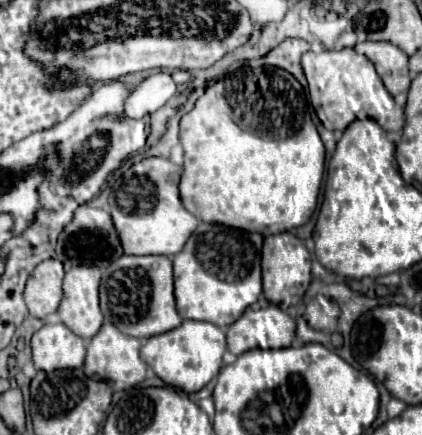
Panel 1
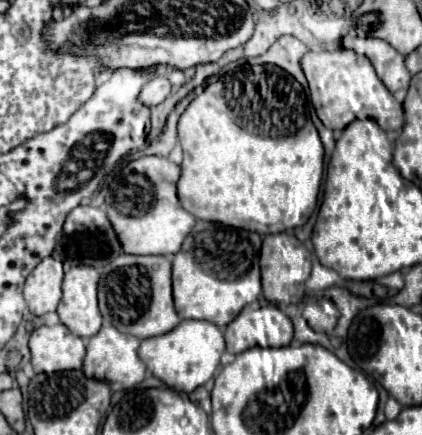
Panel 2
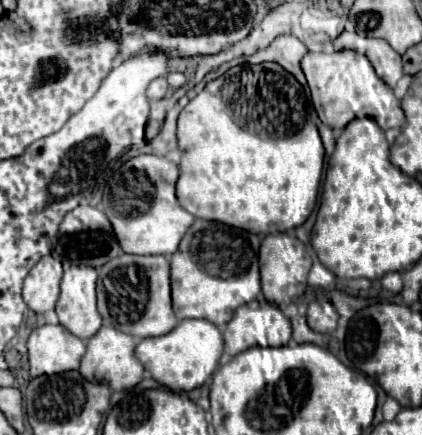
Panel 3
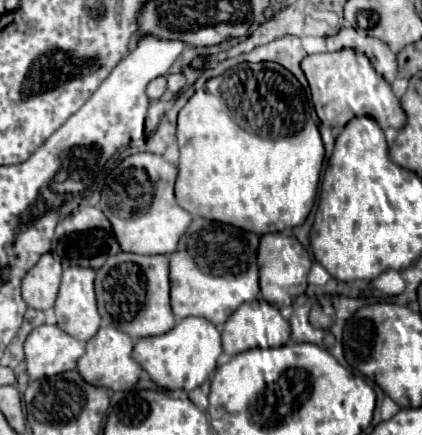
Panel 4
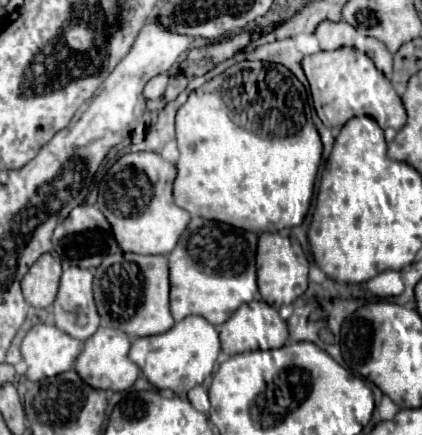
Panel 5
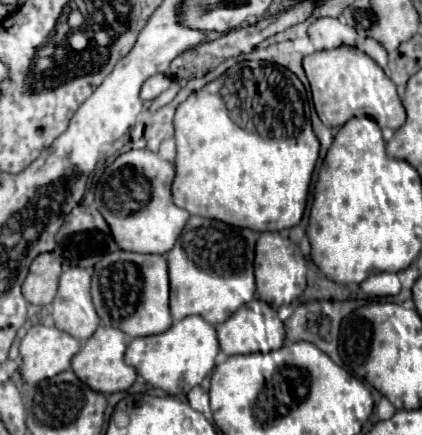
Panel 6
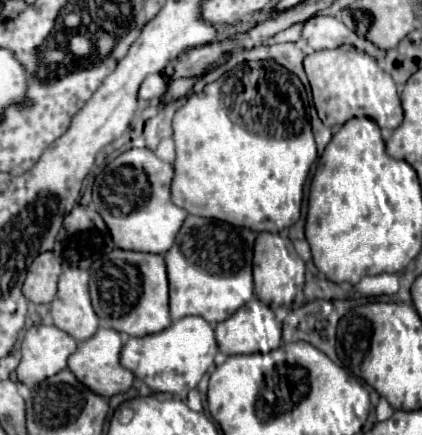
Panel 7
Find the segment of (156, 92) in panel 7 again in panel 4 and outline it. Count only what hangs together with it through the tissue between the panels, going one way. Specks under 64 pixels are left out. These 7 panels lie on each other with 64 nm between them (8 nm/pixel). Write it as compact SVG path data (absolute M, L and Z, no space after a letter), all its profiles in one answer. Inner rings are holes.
M164 76L152 80L152 82L148 84L148 90L146 90L146 94L148 94L150 100L158 100L158 98L162 98L164 92L166 92L166 78L164 78Z

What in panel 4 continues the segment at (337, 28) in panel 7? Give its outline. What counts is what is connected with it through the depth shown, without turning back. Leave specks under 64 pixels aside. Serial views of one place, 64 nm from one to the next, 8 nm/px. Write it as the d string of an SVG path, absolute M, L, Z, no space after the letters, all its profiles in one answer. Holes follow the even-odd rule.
M342 28L336 36L326 38L328 52L336 52L336 50L342 50L342 48L354 48L356 38L358 38L358 32L354 28Z

